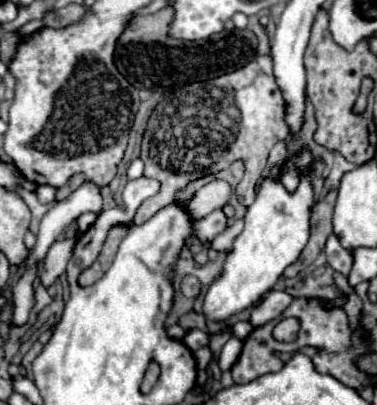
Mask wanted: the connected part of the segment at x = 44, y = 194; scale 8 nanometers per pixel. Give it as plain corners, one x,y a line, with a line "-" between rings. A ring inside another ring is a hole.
37,185
35,187
35,195
43,205
49,205
49,203
55,201
55,191
57,191
55,187
47,187
47,185

